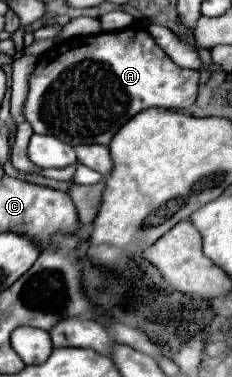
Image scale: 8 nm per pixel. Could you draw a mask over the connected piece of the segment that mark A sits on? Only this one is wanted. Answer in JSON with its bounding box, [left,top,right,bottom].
[24,28,200,146]

